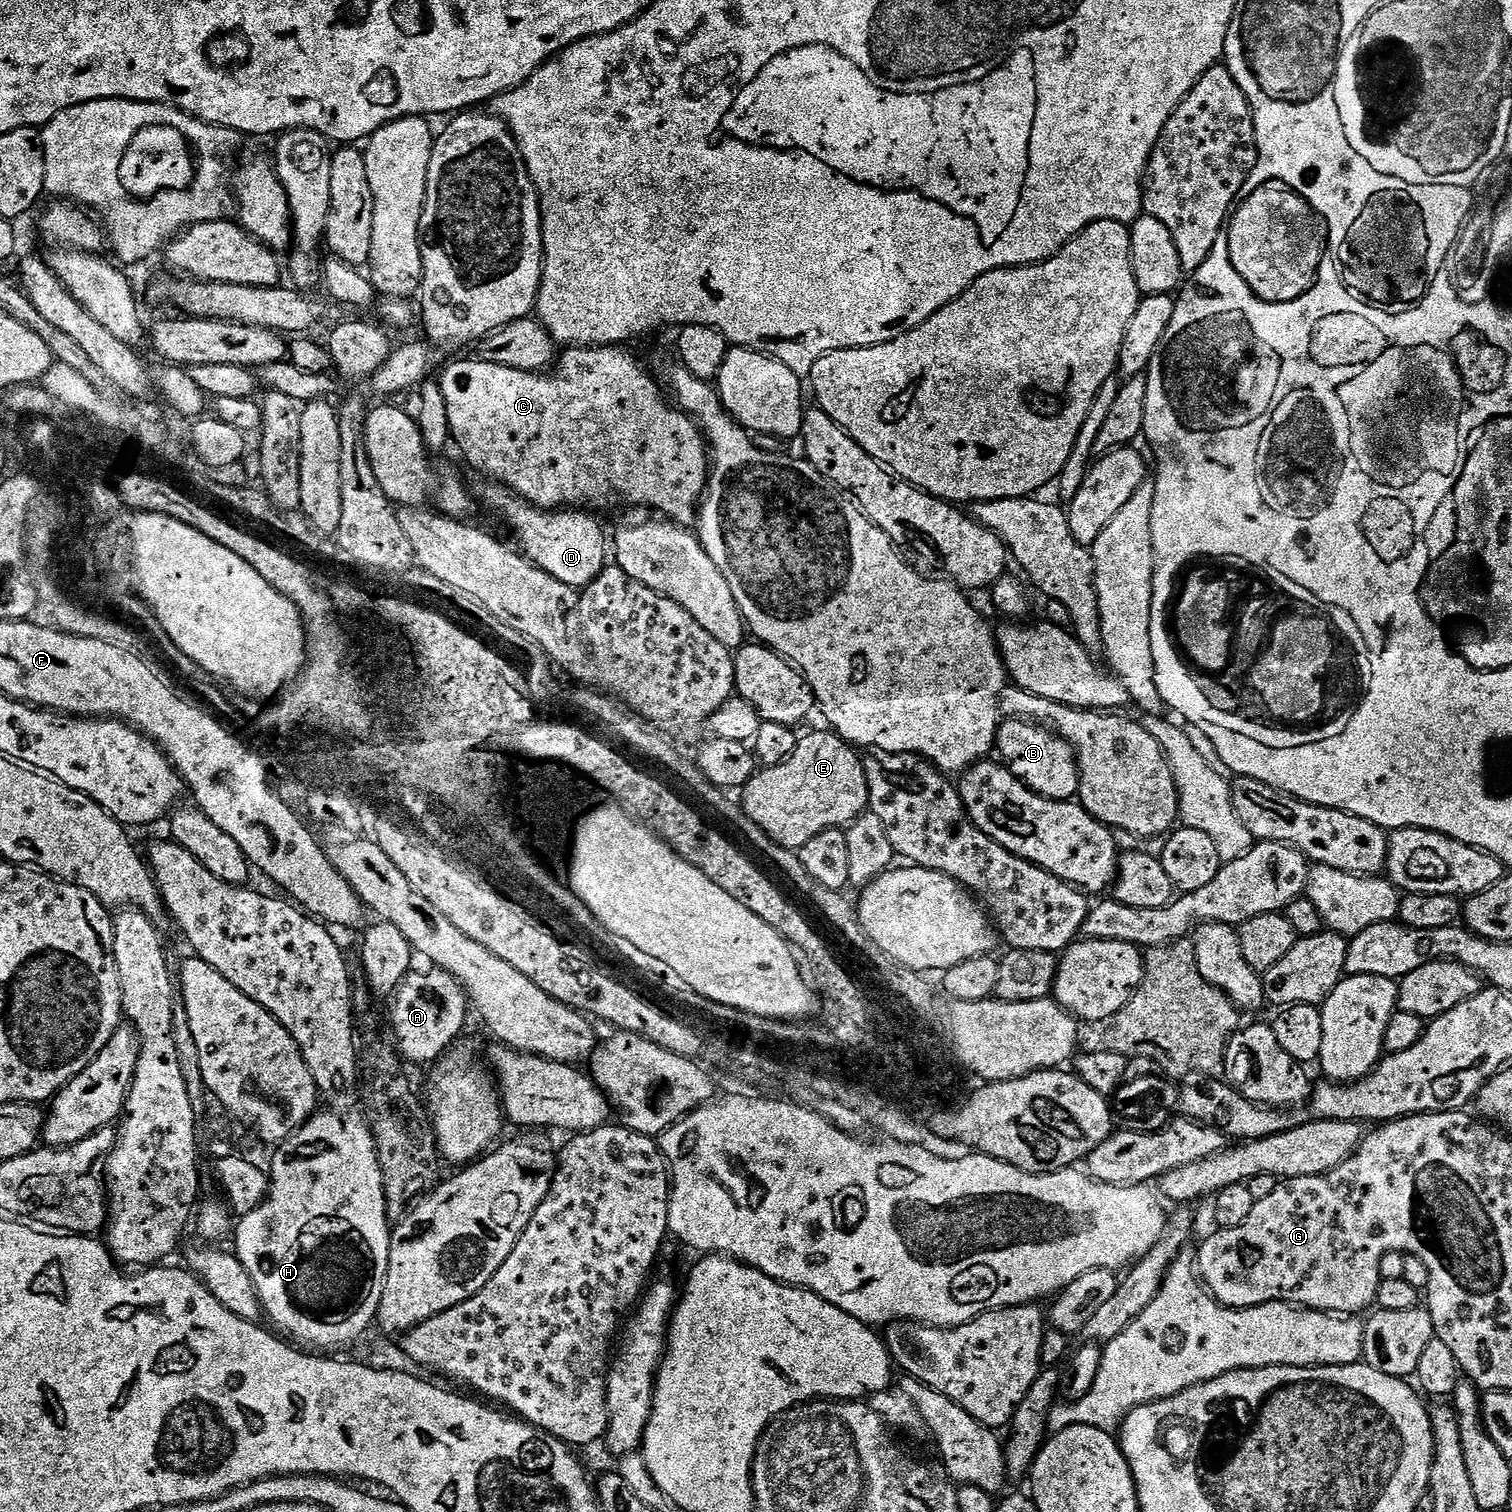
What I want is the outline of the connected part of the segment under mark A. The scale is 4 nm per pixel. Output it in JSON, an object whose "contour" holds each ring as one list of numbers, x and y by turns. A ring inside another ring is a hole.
{"contour":[[433,967,426,974,416,971,404,977,391,1001,394,1040,405,1061,432,1064,461,1039,460,1031,468,1020,470,1003,463,985,440,967]]}

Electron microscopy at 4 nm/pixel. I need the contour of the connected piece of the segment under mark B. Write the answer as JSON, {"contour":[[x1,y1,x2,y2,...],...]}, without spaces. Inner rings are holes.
{"contour":[[1005,719,996,735,995,751,1009,768,1014,778,1021,780,1030,790,1051,800,1072,800,1080,790,1080,762,1071,744,1052,731,1026,720]]}

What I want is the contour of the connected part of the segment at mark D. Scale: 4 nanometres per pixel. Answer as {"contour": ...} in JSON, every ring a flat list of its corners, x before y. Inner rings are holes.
{"contour":[[495,482,487,485,489,488,484,492,484,500,501,516,512,528,520,542,519,549,532,563,536,564,551,577,557,578,564,585,580,590,588,585,590,581,606,566,606,538,601,524,593,517,593,513,581,509,540,509,532,504,526,503,521,496,516,495,508,488]]}

